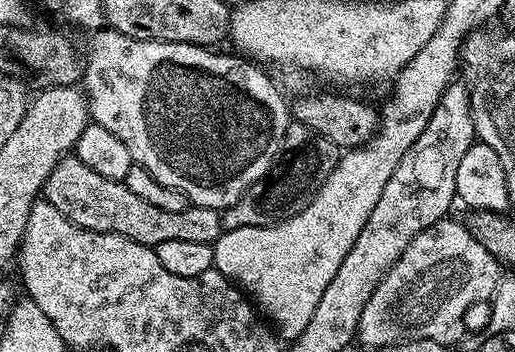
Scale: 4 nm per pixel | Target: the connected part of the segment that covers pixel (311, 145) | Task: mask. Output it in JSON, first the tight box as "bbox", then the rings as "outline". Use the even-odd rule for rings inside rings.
{"bbox":[222,123,337,230],"outline":[[[298,123],[288,124],[281,152],[271,171],[253,183],[229,208],[222,210],[224,230],[278,225],[297,215],[317,195],[337,164],[337,149],[327,138]]]}

